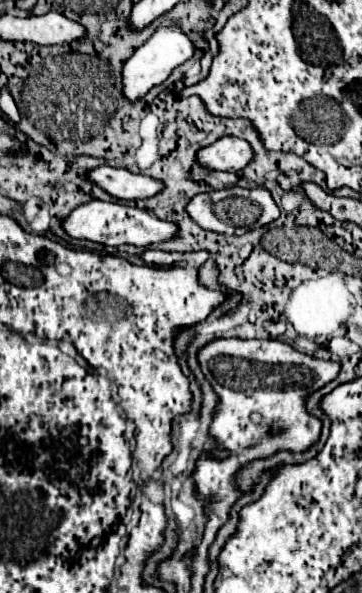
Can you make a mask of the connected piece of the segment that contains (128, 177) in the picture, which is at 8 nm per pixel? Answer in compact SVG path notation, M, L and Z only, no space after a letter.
M99 166L89 172L89 180L119 200L145 200L157 196L165 186L145 174L133 174L127 168Z

